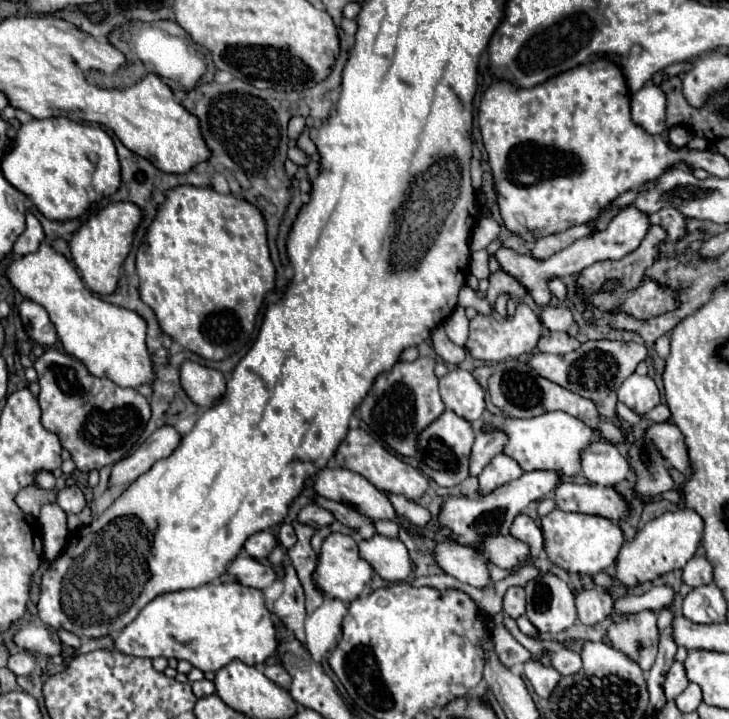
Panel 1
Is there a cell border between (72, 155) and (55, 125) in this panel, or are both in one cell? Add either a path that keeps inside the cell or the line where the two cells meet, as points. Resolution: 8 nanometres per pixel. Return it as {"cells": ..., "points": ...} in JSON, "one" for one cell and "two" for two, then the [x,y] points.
{"cells":"one","points":[[76,135]]}

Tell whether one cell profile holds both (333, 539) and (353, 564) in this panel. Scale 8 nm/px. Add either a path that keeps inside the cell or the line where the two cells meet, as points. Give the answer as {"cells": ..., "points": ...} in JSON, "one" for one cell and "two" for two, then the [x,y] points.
{"cells":"one","points":[[344,564]]}

